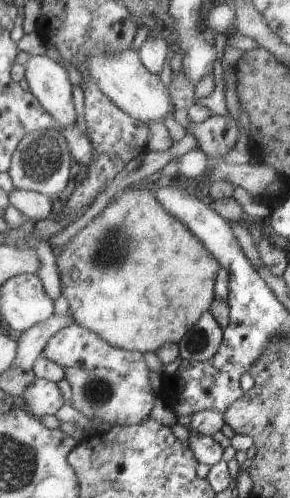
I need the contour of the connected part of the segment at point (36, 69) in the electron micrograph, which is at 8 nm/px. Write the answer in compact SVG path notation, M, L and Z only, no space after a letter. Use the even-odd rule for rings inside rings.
M31 55L24 64L24 77L27 79L32 96L36 96L41 106L61 127L75 125L77 112L73 105L73 87L69 81L69 73L62 62L51 60L45 55Z

